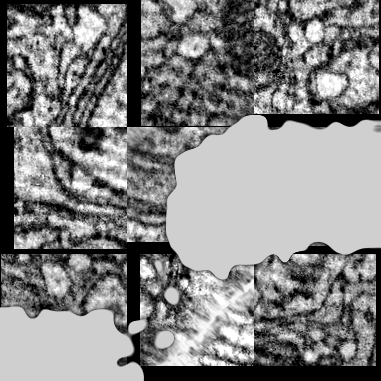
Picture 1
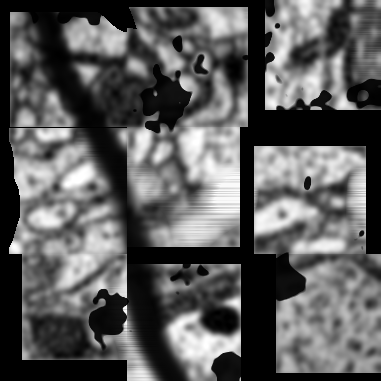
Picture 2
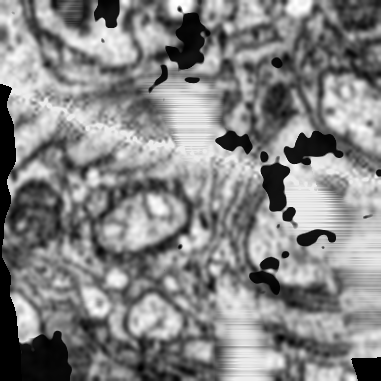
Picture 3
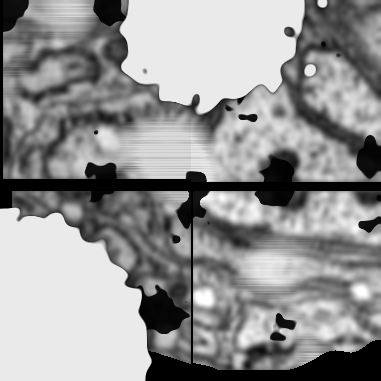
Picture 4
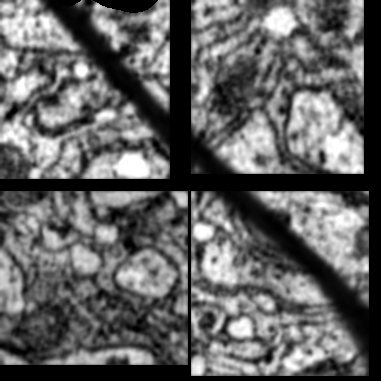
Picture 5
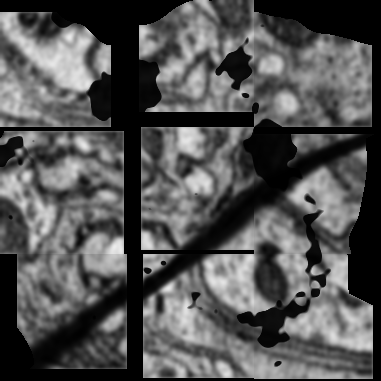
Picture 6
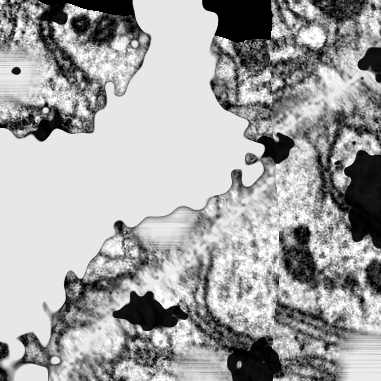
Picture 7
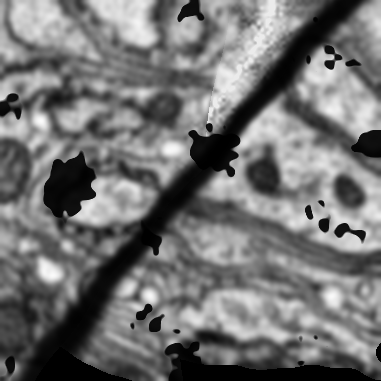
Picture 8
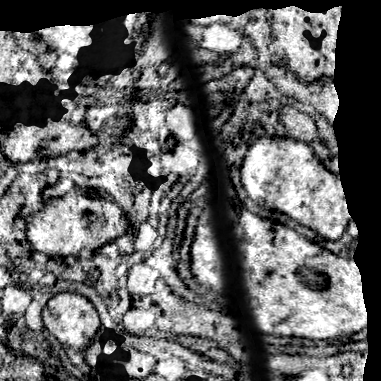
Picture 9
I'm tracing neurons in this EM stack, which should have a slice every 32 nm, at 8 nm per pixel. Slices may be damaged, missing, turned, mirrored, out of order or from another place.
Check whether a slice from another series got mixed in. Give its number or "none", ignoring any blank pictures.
2

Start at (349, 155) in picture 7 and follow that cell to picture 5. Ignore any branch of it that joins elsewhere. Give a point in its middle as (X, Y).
(315, 129)

